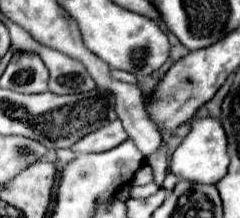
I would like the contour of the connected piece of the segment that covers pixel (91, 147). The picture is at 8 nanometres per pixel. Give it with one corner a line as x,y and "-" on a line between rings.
115,120
109,126
103,126
101,130
81,138
81,142
75,142
73,152
107,152
125,140
127,140
127,132
123,130
121,122

